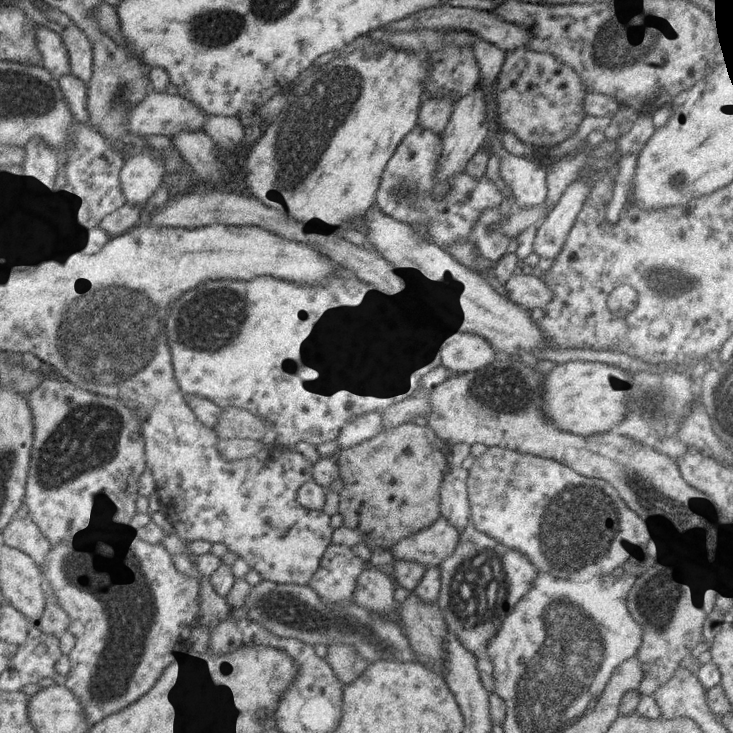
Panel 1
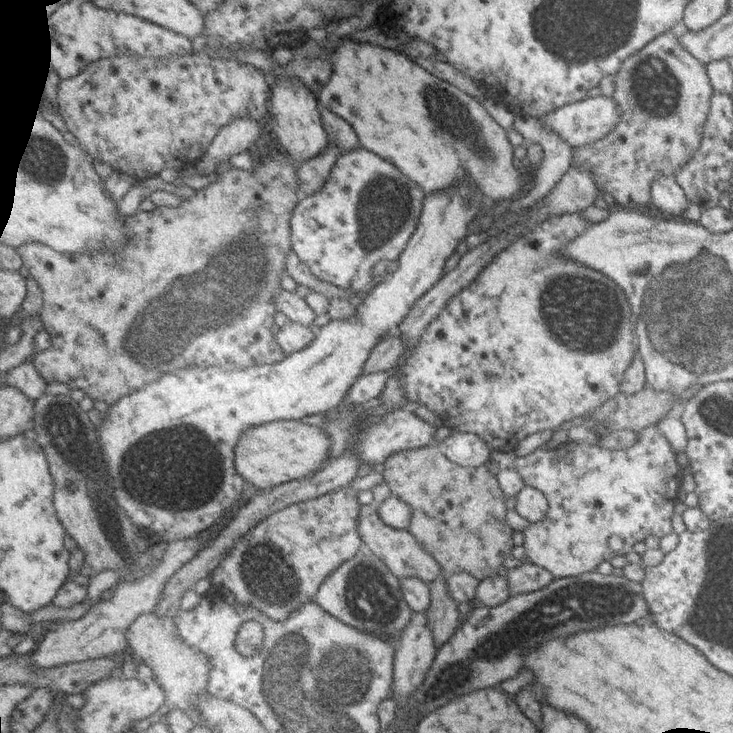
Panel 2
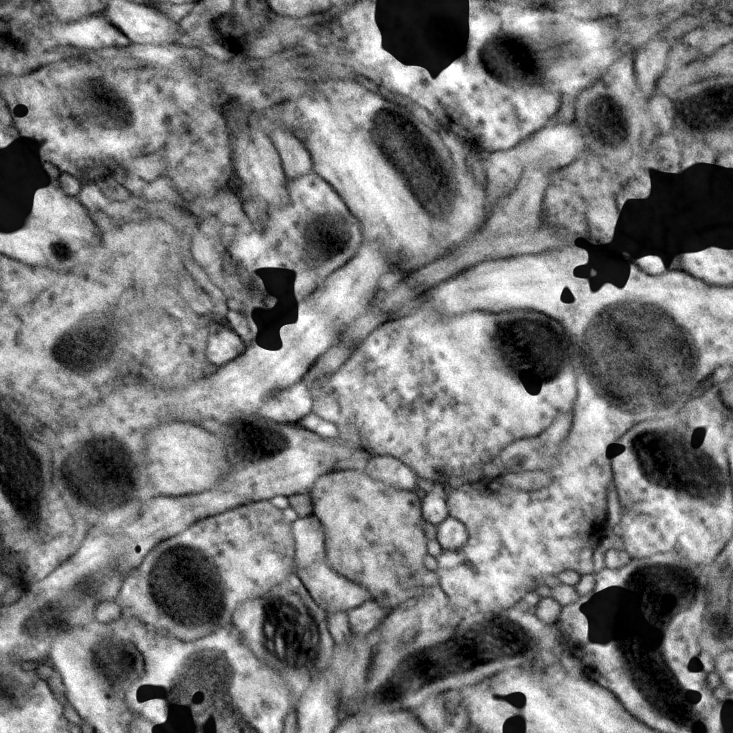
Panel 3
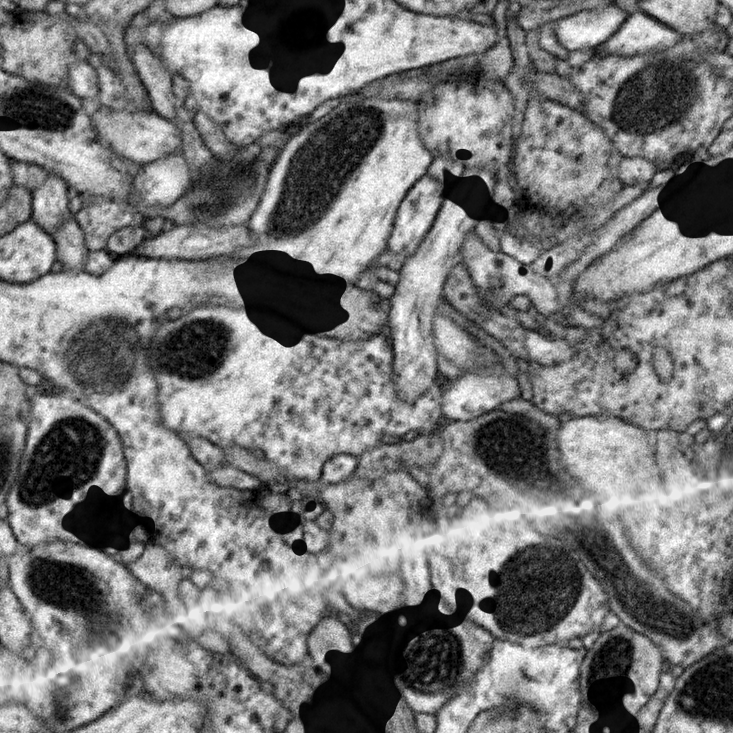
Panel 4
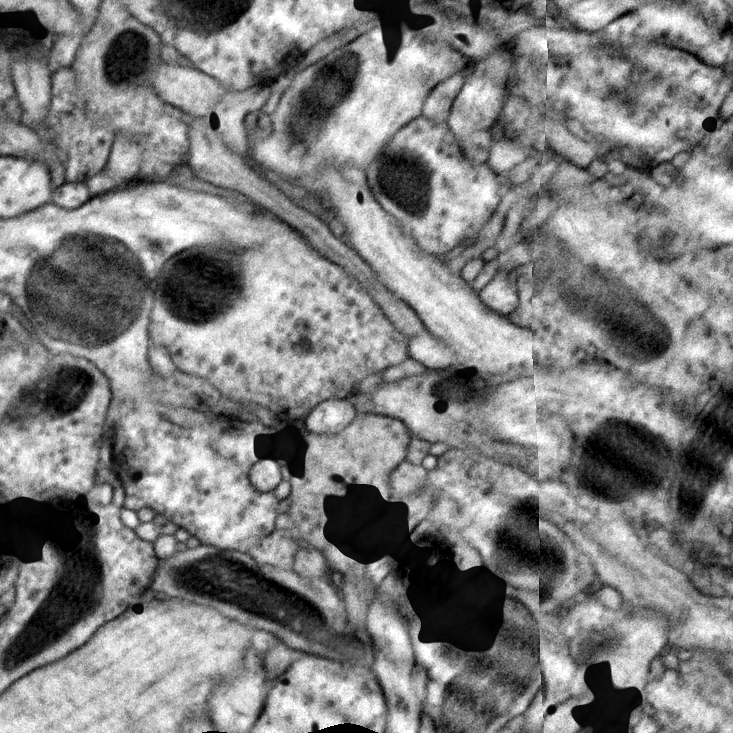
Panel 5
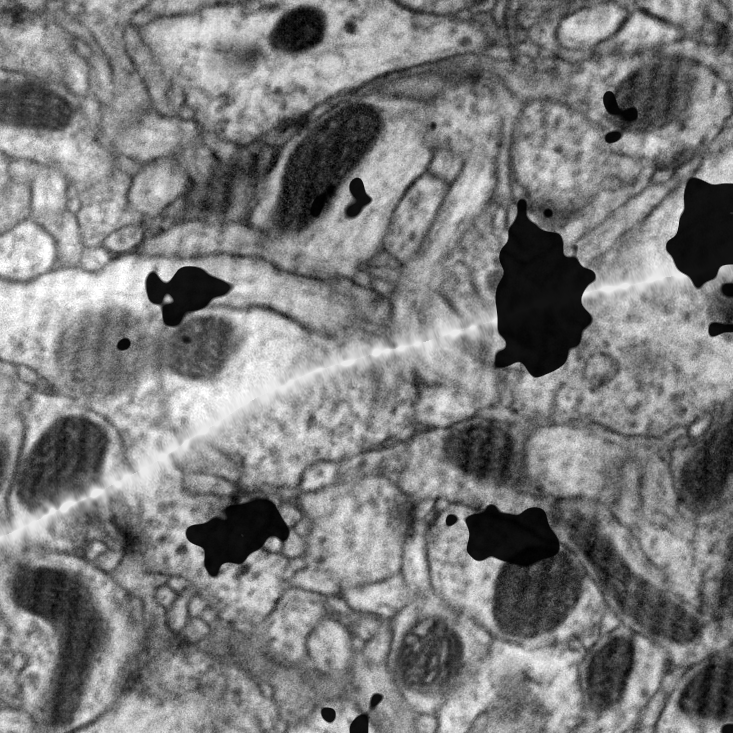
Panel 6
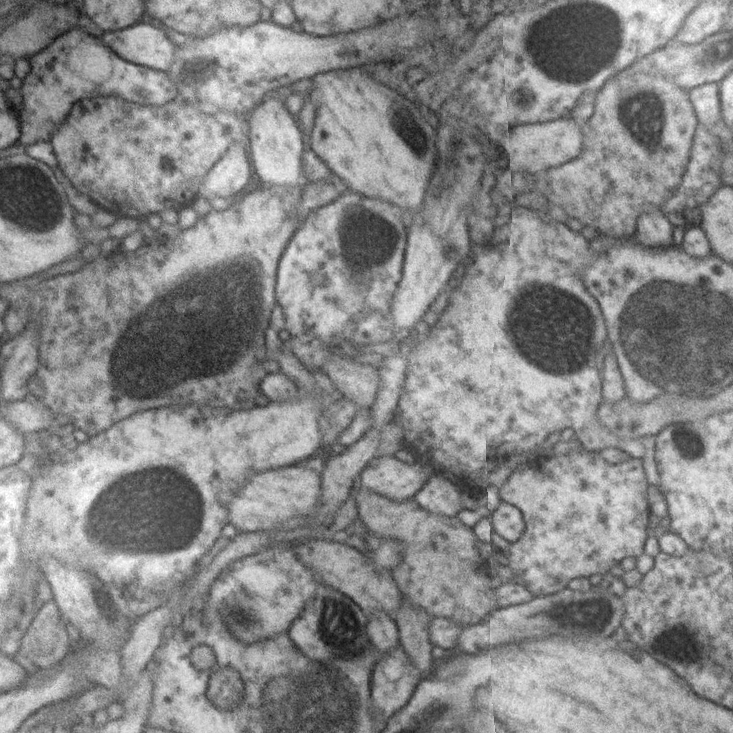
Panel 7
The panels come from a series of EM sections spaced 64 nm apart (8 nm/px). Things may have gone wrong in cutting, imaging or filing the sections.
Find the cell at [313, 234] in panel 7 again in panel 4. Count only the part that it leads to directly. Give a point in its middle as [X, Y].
[415, 214]

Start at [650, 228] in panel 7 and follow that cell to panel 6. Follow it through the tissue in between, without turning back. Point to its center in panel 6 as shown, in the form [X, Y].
[156, 185]

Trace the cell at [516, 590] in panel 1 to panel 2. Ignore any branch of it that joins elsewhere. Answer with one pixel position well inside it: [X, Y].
[364, 593]

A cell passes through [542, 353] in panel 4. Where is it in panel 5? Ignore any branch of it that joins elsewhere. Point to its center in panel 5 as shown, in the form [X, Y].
[498, 294]

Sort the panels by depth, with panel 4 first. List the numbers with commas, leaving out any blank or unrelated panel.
4, 6, 1, 3, 5, 2, 7

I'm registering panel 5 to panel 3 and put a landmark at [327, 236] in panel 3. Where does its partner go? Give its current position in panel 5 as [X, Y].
[402, 181]

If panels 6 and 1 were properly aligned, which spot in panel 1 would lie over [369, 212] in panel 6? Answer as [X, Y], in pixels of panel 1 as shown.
[362, 172]

